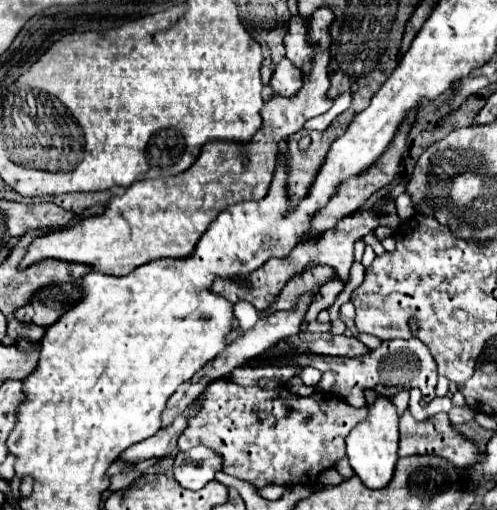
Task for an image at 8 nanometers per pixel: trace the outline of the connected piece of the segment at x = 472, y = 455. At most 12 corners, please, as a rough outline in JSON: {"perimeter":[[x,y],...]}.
{"perimeter":[[446,414],[400,416],[402,456],[440,456],[468,468],[480,456]]}

